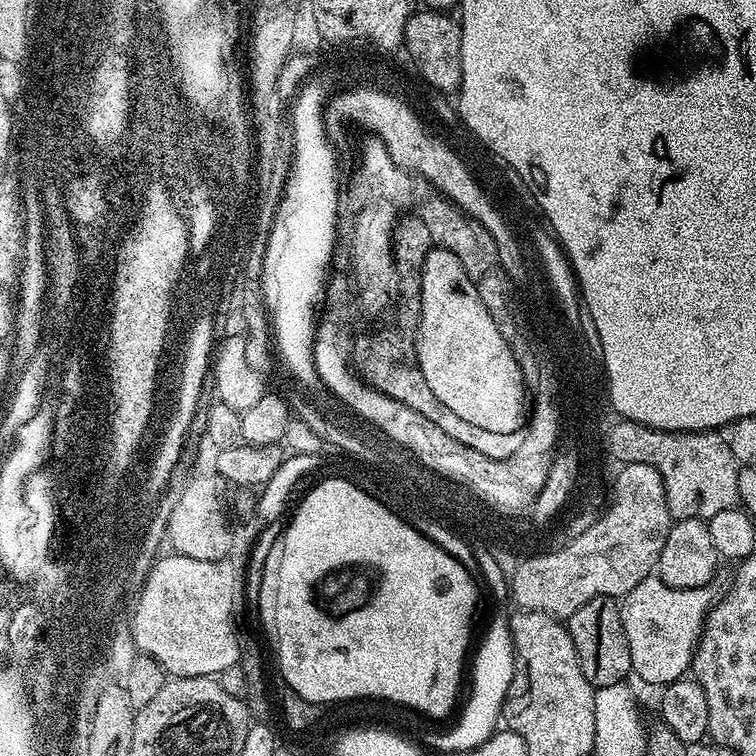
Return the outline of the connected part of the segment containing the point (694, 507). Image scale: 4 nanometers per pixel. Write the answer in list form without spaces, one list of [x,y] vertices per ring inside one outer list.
[[[629,420],[613,432],[612,450],[625,460],[640,460],[654,466],[664,483],[664,504],[673,521],[707,522],[718,510],[739,505],[738,465],[730,446],[722,442],[719,431],[663,432]]]

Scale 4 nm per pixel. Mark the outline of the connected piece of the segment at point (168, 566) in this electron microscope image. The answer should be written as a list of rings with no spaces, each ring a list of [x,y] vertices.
[[[179,554],[164,556],[148,572],[144,589],[136,600],[136,609],[130,612],[130,636],[136,643],[136,652],[152,657],[163,666],[169,677],[211,676],[219,677],[228,667],[234,667],[240,659],[236,620],[232,615],[246,597],[244,574],[235,559],[203,560],[186,558]]]

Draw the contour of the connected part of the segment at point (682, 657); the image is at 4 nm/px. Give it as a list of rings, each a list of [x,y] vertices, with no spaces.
[[[659,575],[647,576],[634,590],[630,590],[622,597],[620,604],[620,621],[626,630],[626,642],[630,642],[631,675],[645,680],[648,684],[663,686],[673,684],[681,679],[692,667],[692,656],[696,652],[696,644],[704,629],[704,620],[714,603],[713,589],[706,588],[675,588],[666,586]]]

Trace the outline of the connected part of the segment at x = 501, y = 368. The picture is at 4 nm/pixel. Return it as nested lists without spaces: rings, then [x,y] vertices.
[[[433,246],[426,254],[424,265],[420,271],[420,325],[414,332],[416,364],[422,370],[422,378],[426,378],[426,386],[448,410],[465,422],[472,422],[493,433],[508,434],[510,431],[523,429],[526,424],[526,389],[523,374],[518,362],[511,352],[506,338],[499,333],[495,319],[487,312],[479,297],[474,282],[467,277],[466,270],[458,257],[450,250]]]

